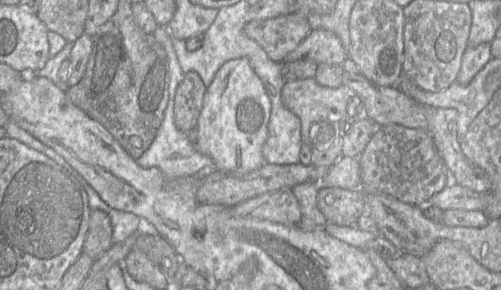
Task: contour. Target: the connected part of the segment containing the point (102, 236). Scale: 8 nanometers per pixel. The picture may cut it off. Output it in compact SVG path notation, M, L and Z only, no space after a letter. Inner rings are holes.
M92 210L83 252L96 259L112 245L112 225L109 215L102 210Z

